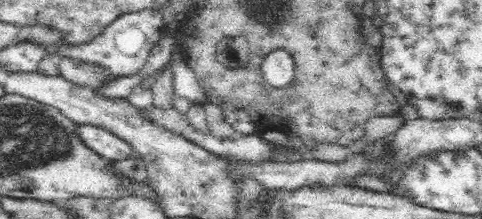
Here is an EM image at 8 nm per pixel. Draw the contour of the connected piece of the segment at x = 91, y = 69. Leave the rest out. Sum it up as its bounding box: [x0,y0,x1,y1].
[58,54,114,93]

